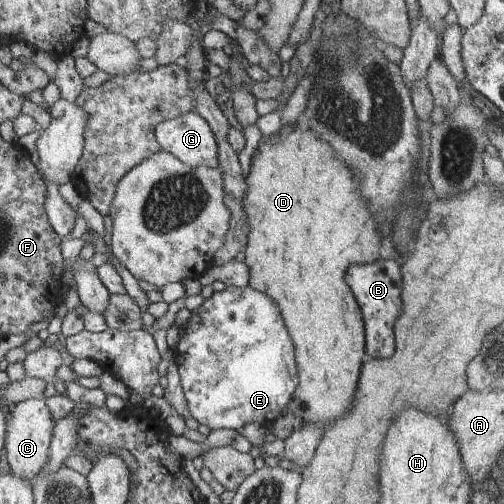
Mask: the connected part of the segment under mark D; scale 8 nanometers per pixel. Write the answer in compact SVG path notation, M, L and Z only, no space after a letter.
M298 123L294 124L294 126L286 125L278 132L262 138L251 158L250 173L245 178L245 181L247 191L242 201L250 227L245 250L245 263L249 268L249 285L260 292L265 292L268 296L272 296L276 304L278 304L281 315L285 320L287 331L293 340L299 374L299 383L294 391L293 399L287 404L287 411L269 425L268 431L272 432L276 439L285 439L290 436L291 432L294 432L294 430L300 427L304 427L308 423L318 423L322 426L323 430L327 430L336 422L338 417L345 415L345 412L349 411L353 403L353 398L355 397L360 371L363 367L362 356L366 352L363 314L359 304L356 302L354 293L348 284L346 284L346 268L350 264L371 263L380 258L380 245L382 244L383 234L379 231L375 214L372 214L368 210L366 200L362 200L362 196L358 192L358 180L356 180L356 176L350 172L350 168L346 164L342 164L342 160L338 160L334 156L334 150L330 148L330 144L324 142L322 137L315 135L315 132L311 131L311 128L307 125L299 125Z

